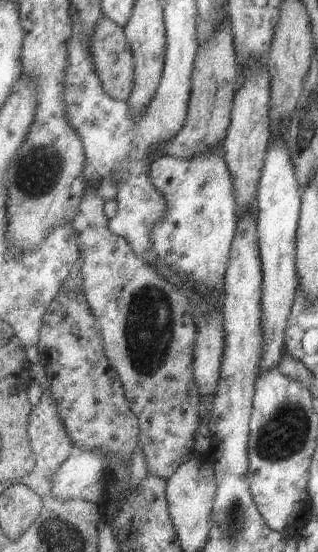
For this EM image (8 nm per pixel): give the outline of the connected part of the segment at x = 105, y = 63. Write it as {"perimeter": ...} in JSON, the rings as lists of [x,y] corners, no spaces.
{"perimeter":[[[104,16],[92,38],[90,38],[91,50],[93,51],[94,63],[97,64],[97,74],[100,76],[102,86],[113,99],[127,101],[133,93],[135,77],[134,52],[129,46],[126,32],[122,26],[118,26],[112,19]]]}

